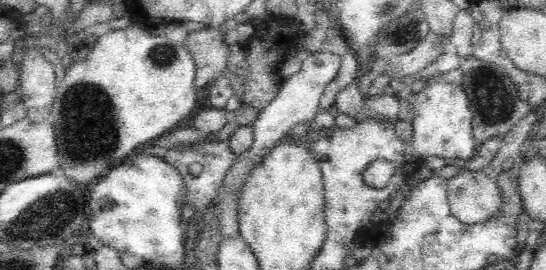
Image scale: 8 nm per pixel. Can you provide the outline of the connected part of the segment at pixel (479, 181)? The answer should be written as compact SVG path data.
M487 169L457 173L447 185L451 213L465 225L479 225L497 217L505 207L499 189L501 179Z

